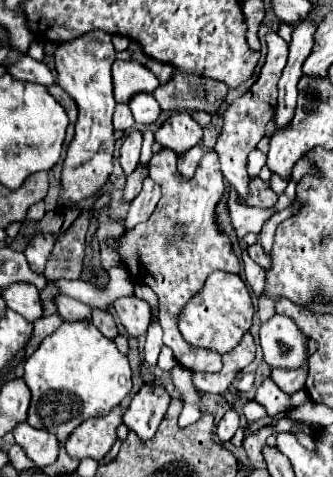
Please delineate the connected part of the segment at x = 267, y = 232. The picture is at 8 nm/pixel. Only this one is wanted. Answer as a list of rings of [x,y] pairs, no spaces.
[[[295,201],[291,207],[287,207],[285,211],[277,211],[273,217],[269,217],[269,219],[265,221],[265,225],[263,225],[261,233],[259,233],[259,243],[263,245],[265,253],[271,253],[271,249],[273,249],[273,241],[275,241],[275,229],[277,229],[277,225],[279,225],[281,221],[285,221],[287,217],[291,217],[291,215],[295,213],[295,209],[297,209],[297,201]]]

